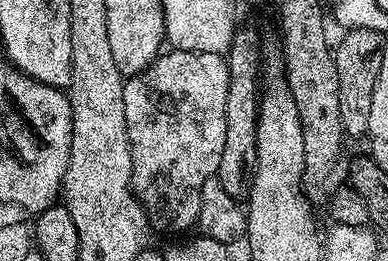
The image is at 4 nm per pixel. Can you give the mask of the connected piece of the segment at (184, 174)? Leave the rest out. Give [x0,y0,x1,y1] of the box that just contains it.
[124,49,230,231]

